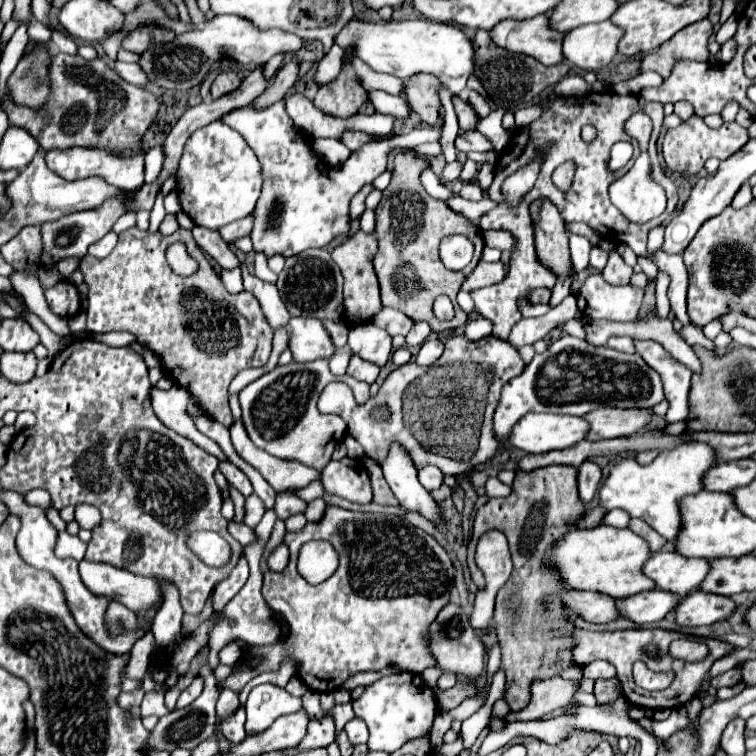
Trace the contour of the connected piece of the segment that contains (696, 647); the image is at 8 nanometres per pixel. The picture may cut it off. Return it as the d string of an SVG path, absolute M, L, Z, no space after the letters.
M674 640L672 646L670 646L670 654L674 658L680 658L680 660L688 660L688 662L694 662L694 660L702 660L708 650L704 644L700 642L692 642L692 640Z

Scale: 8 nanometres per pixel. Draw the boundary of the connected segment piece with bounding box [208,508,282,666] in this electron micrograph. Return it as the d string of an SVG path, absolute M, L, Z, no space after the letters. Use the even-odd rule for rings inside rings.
M273 508L266 511L262 516L262 520L260 520L260 524L254 528L256 540L244 548L244 558L246 558L246 562L250 566L250 578L242 586L242 590L218 612L218 620L214 622L214 626L208 632L208 646L210 646L208 662L210 662L210 666L216 666L218 652L230 642L242 640L246 644L276 644L276 640L280 640L280 636L282 636L282 628L280 628L274 612L264 604L264 598L260 594L260 588L262 588L260 558L262 558L262 552L264 552L264 548L266 548L266 544L270 540L270 532L272 532L276 520L277 515Z

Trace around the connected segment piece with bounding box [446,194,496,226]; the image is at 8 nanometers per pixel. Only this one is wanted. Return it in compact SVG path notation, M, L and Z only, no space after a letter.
M452 194L452 196L446 200L446 204L448 204L448 208L452 208L456 214L464 216L466 220L470 220L470 222L476 224L476 226L480 226L480 216L488 214L488 212L496 206L496 202L490 202L486 196L484 196L482 200L478 200L478 202L468 202L468 200L460 198L458 194Z

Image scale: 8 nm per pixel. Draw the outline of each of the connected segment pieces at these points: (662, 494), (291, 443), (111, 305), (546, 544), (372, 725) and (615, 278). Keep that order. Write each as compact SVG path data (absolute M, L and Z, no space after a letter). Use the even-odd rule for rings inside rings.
M682 444L674 450L662 450L650 464L642 466L636 462L636 458L624 458L618 464L610 468L608 478L604 480L598 496L600 506L606 510L622 508L630 514L630 518L642 518L646 524L650 524L656 532L660 532L666 542L672 546L674 536L680 528L680 516L678 516L678 502L684 496L700 492L700 476L712 468L716 460L712 458L712 448L706 448L704 444Z
M314 360L314 362L290 362L286 366L276 366L274 370L266 372L252 384L248 384L244 390L240 390L238 400L242 408L242 422L250 436L250 440L270 452L276 458L282 460L296 460L310 468L322 470L330 458L336 446L344 440L346 434L346 422L340 416L322 414L316 406L320 392L330 382L344 382L352 388L354 398L358 404L364 404L370 396L370 386L358 380L352 380L350 376L334 376L328 368L328 360Z
M130 228L118 236L118 244L110 256L102 260L84 256L80 270L90 288L88 330L94 334L112 330L136 334L138 342L146 342L160 358L162 370L172 382L184 386L206 414L230 426L228 386L240 370L250 368L256 338L252 336L252 324L232 308L232 294L224 290L220 276L194 242L192 232L180 228L170 236L162 236L160 232L152 234ZM174 242L184 242L188 254L198 262L198 270L192 276L178 276L168 266L164 254Z
M544 466L544 468L536 468L532 472L516 472L514 484L512 484L512 494L508 498L490 498L476 512L472 538L470 538L470 544L468 544L468 568L470 574L472 574L472 580L474 582L482 580L482 574L478 570L474 557L476 542L488 528L496 528L496 530L506 534L508 544L510 544L512 562L514 562L514 570L512 570L508 582L498 590L496 612L494 612L494 626L496 626L498 640L500 640L500 646L502 646L502 668L504 668L506 678L508 678L506 702L510 702L512 710L522 710L530 702L530 686L536 678L544 680L544 678L550 678L550 676L558 676L558 672L562 668L576 666L568 660L568 648L564 648L564 636L560 640L552 640L552 636L548 636L548 632L554 632L554 630L562 630L562 632L572 630L572 626L568 624L566 618L558 618L560 616L560 602L552 602L550 610L540 612L540 600L542 600L544 592L564 590L560 580L556 580L556 574L550 568L542 566L542 556L560 536L564 536L566 530L570 530L570 522L580 518L582 514L584 514L584 504L580 502L580 496L578 496L578 468L574 468L574 466Z
M400 672L380 678L376 684L366 686L362 696L352 702L354 714L366 722L370 730L368 748L370 750L384 750L394 752L400 746L404 746L408 740L424 736L438 712L436 696L432 688L422 680L420 674L412 672Z
M610 252L610 260L608 260L606 268L602 270L602 278L608 284L628 284L632 274L634 274L634 270L622 260L622 256L618 252Z

